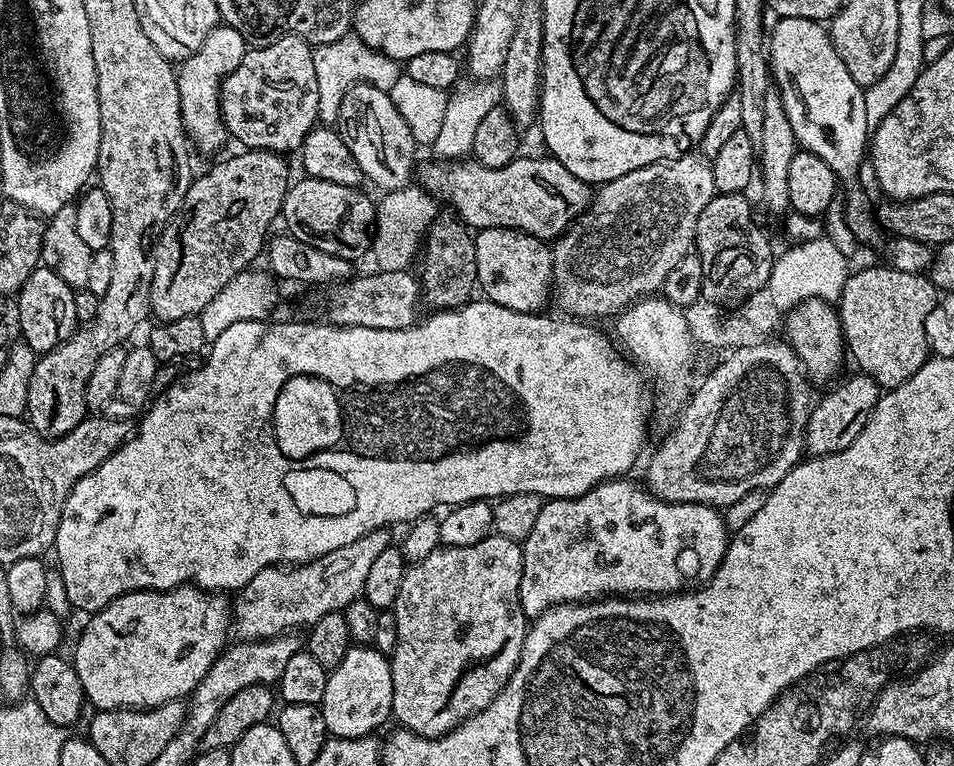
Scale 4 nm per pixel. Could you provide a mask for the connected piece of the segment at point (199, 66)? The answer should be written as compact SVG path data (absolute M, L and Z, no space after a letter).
M221 23L214 30L210 30L210 34L206 34L199 51L179 65L176 81L181 92L180 109L184 111L182 122L187 126L186 136L189 141L199 138L200 128L192 124L191 113L186 111L189 111L188 108L208 108L209 114L214 118L220 116L220 85L240 65L245 51L246 41L242 33L228 24Z

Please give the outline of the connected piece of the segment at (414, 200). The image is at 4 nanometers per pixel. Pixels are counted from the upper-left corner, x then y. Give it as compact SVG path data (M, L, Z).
M422 186L416 188L398 187L389 189L381 201L378 200L374 216L376 228L372 230L369 243L365 249L365 275L380 275L382 273L401 272L409 269L416 254L419 253L421 242L430 225L439 213L439 205L431 193Z

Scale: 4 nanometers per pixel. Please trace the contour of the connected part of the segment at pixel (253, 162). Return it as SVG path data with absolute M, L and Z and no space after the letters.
M240 150L237 156L228 156L225 160L220 160L213 166L209 172L204 172L193 179L192 184L188 188L188 193L184 196L184 207L182 211L173 219L172 223L160 233L156 247L154 249L154 259L152 261L152 285L148 291L148 306L153 317L157 321L177 320L178 318L186 318L187 316L199 316L200 311L210 302L214 302L214 298L222 290L222 286L226 286L226 282L230 282L230 278L234 278L239 272L245 271L249 267L248 264L256 255L263 253L266 248L266 241L269 239L270 231L268 227L272 224L272 219L277 219L278 213L284 207L284 195L290 187L289 181L284 181L288 176L288 164L283 155L279 152L262 152L259 150Z

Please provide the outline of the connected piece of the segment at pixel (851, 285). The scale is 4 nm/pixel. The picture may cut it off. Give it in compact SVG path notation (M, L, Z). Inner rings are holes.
M883 267L849 275L838 297L838 315L847 351L860 367L857 369L887 390L902 386L930 359L928 330L938 308L938 289L927 275Z

